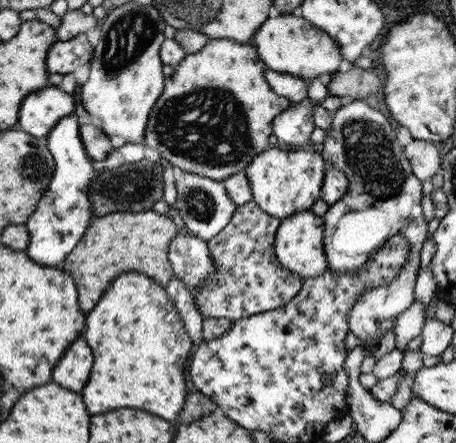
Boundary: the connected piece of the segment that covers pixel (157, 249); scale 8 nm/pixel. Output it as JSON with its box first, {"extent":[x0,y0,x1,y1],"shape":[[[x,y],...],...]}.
{"extent":[60,211,178,311],"shape":[[[156,211],[139,213],[113,212],[104,213],[102,217],[93,217],[84,233],[82,241],[60,263],[61,269],[68,273],[76,286],[77,302],[82,311],[90,311],[104,287],[122,273],[137,272],[152,279],[160,287],[166,287],[173,279],[173,272],[168,261],[168,245],[178,233],[176,225]]]}

